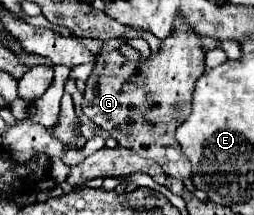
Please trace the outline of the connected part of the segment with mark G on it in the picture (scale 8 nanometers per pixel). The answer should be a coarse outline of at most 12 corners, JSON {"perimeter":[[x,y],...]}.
{"perimeter":[[176,19],[156,55],[106,41],[82,111],[176,179],[174,139],[204,73],[202,35]]}

